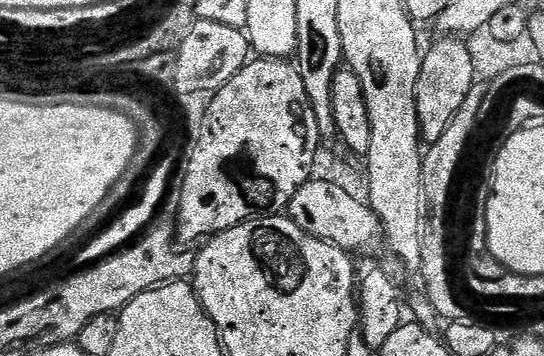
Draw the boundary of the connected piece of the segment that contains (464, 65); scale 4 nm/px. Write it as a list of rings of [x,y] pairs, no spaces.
[[[444,36],[439,40],[441,42],[434,43],[429,50],[427,47],[417,82],[417,120],[420,122],[423,141],[428,144],[433,144],[443,136],[458,116],[460,107],[470,94],[471,86],[478,81],[467,41],[460,36]]]

